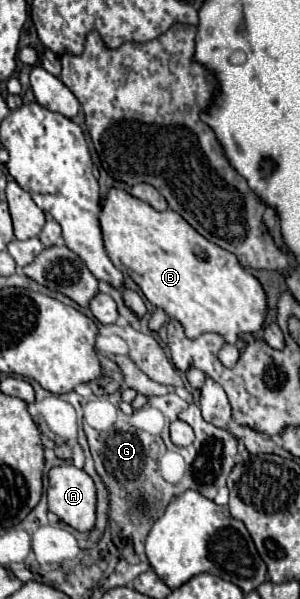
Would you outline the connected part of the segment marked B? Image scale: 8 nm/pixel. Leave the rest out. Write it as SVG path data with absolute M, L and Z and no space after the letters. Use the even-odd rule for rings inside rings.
M111 189L101 209L99 221L103 229L105 251L113 265L137 283L151 305L163 309L171 319L179 321L189 339L195 339L201 333L217 333L225 339L225 343L237 343L239 335L257 333L263 329L267 315L267 295L259 279L247 273L233 253L227 253L219 245L207 241L175 211L155 211L151 205L131 197L127 191Z

